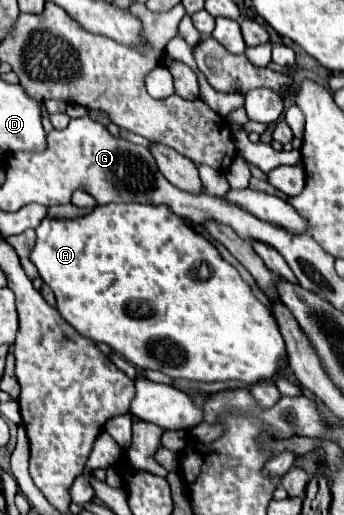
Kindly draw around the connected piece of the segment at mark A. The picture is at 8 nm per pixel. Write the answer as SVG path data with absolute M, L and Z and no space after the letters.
M109 204L109 206L97 206L93 212L79 216L79 218L45 218L37 228L37 242L29 254L29 260L35 264L39 276L45 284L51 286L57 310L63 320L67 320L81 336L87 336L95 342L105 342L113 348L113 352L119 352L127 362L135 364L141 370L159 370L171 378L187 378L195 382L217 382L217 380L243 380L247 384L257 384L261 380L269 380L275 376L277 368L281 366L281 358L285 356L285 344L279 334L275 318L269 314L269 310L251 294L251 288L247 282L239 276L239 272L221 258L217 248L207 242L201 234L197 234L191 226L185 224L185 220L167 206L149 206L149 204Z

